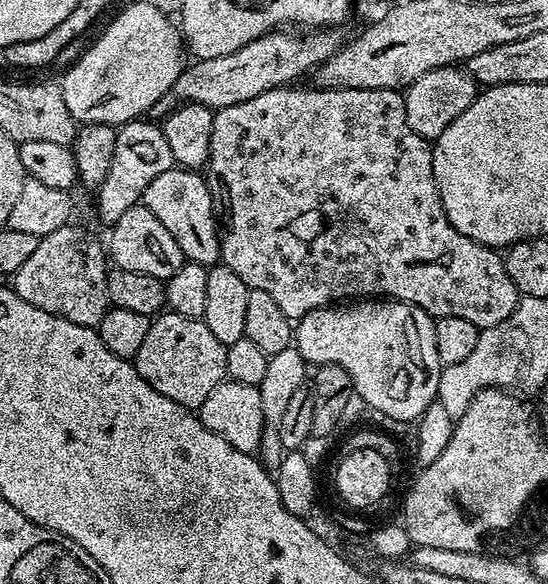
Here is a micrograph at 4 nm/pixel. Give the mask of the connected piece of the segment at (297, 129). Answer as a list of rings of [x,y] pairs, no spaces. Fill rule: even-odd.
[[[283,86],[264,94],[256,94],[248,102],[236,102],[236,106],[219,108],[214,112],[210,153],[206,159],[204,175],[212,198],[214,215],[220,225],[222,241],[221,263],[232,270],[249,288],[264,290],[264,294],[276,301],[284,314],[297,322],[304,314],[317,308],[325,308],[335,302],[351,298],[389,298],[403,300],[420,306],[429,316],[464,318],[478,329],[491,328],[516,310],[520,294],[508,278],[505,259],[495,249],[484,246],[456,230],[444,214],[436,178],[432,174],[432,144],[412,126],[408,126],[408,114],[404,114],[405,95],[396,88],[298,88]]]

